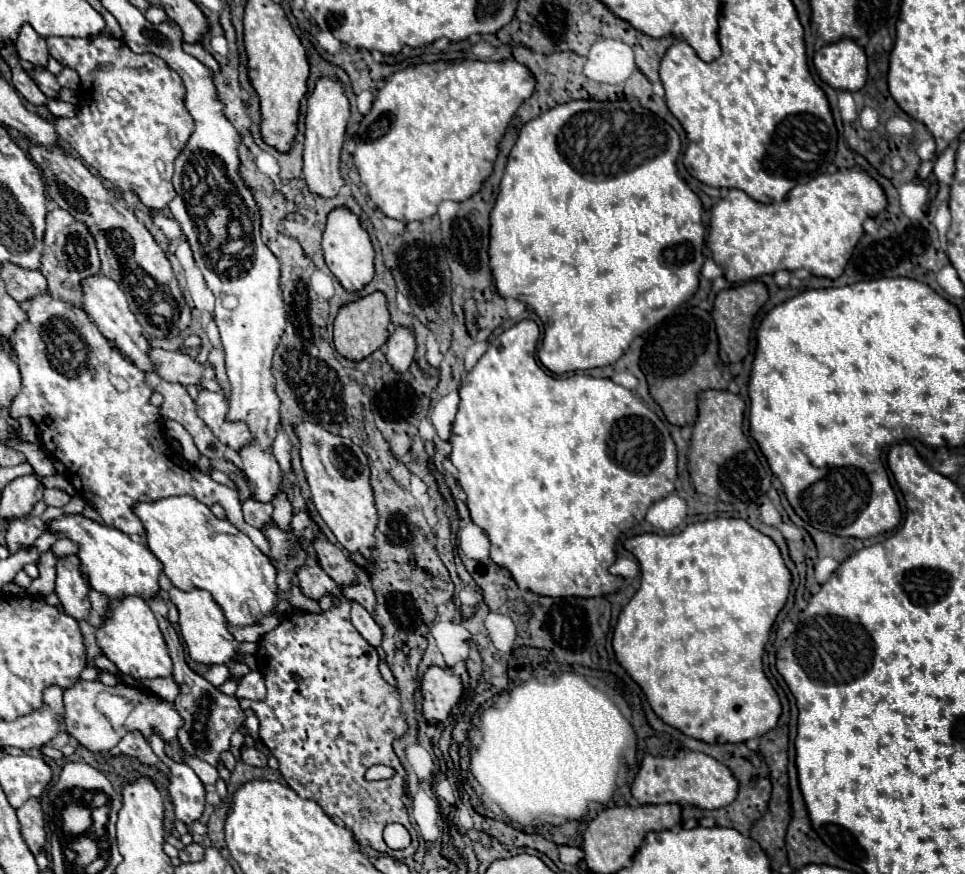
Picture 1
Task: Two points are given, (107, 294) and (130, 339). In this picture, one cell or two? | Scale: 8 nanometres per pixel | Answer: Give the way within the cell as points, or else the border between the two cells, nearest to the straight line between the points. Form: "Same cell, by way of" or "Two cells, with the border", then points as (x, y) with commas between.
Same cell, by way of (107, 322)

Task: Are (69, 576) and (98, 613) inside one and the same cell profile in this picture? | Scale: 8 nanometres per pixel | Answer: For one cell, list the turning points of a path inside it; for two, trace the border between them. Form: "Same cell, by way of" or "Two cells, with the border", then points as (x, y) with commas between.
Two cells, with the border (90, 621), (91, 603), (88, 599), (88, 591), (91, 588)

